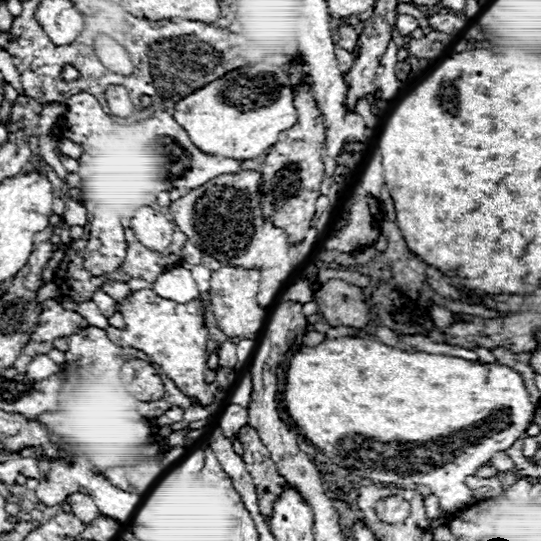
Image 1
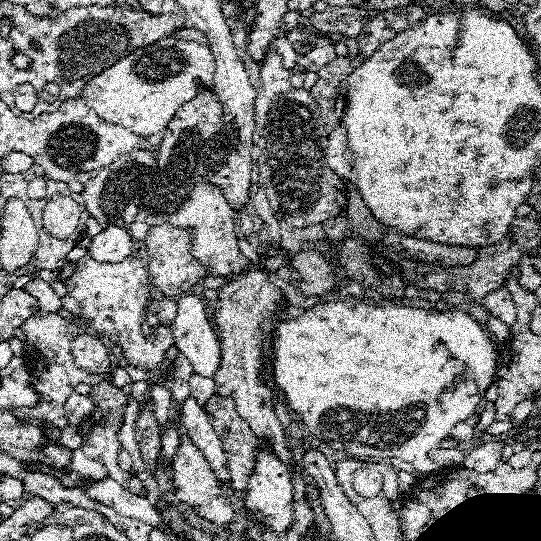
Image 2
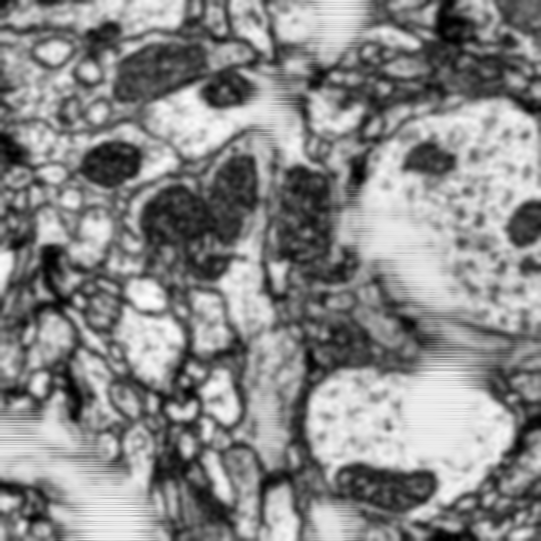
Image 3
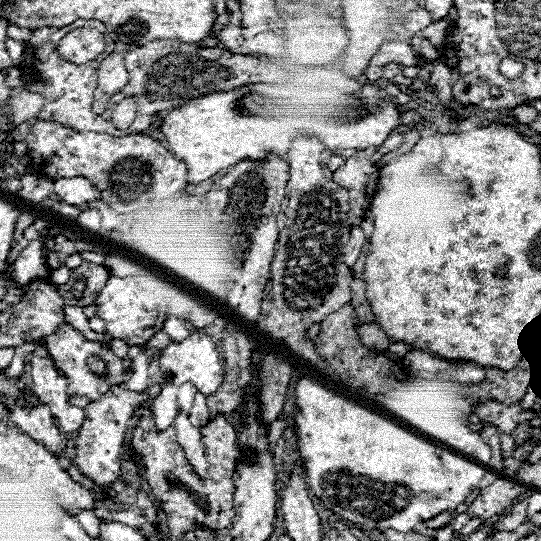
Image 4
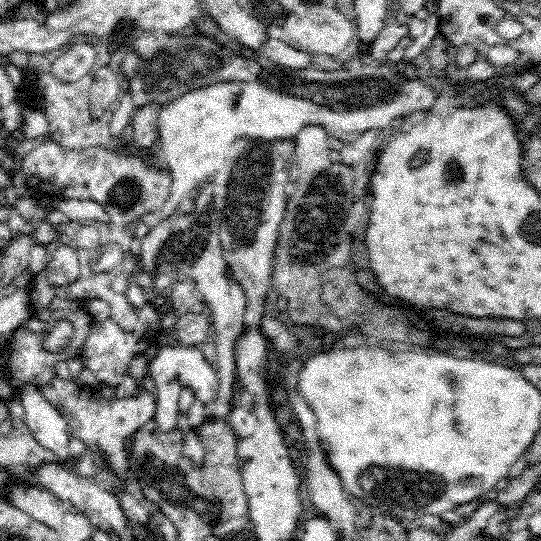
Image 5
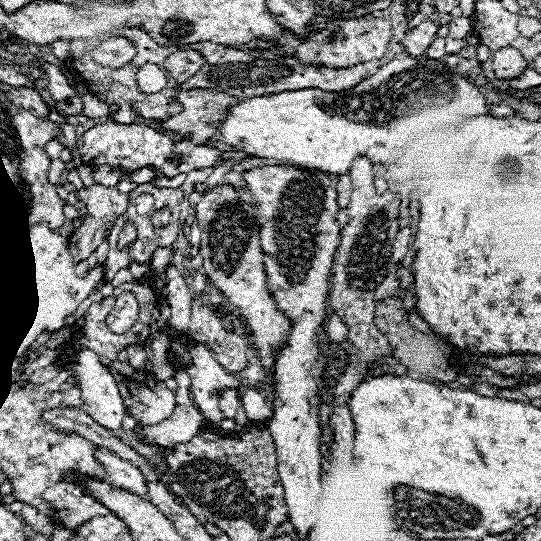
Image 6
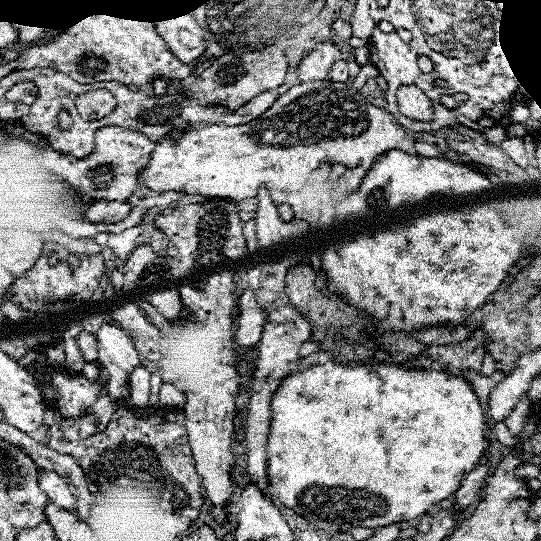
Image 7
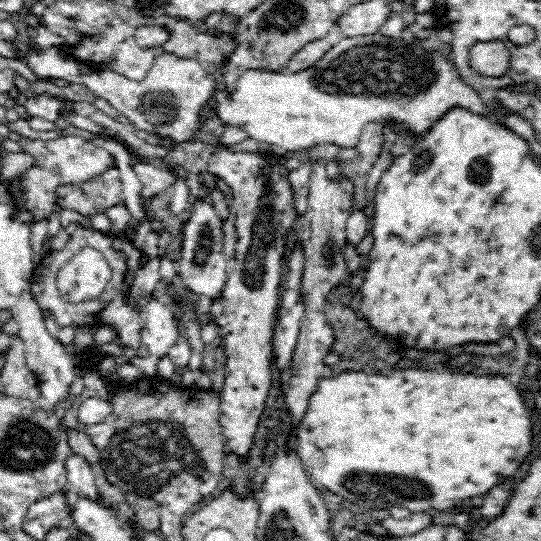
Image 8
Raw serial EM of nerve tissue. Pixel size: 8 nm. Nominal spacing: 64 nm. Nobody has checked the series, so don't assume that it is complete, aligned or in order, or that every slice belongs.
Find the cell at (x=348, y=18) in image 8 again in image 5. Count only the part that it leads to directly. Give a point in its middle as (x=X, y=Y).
(x=390, y=37)

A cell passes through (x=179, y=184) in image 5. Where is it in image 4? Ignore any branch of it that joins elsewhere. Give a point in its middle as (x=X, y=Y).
(x=211, y=135)

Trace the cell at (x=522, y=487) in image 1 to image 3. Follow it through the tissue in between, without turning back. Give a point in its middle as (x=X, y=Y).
(x=484, y=531)

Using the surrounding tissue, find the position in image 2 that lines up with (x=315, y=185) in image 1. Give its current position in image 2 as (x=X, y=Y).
(x=246, y=135)

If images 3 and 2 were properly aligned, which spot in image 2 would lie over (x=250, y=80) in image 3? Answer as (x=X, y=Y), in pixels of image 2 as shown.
(x=190, y=49)

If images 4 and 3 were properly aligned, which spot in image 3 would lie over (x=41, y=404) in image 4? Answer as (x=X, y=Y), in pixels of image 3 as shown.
(x=76, y=429)

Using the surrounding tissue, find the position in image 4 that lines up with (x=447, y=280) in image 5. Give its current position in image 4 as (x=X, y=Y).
(x=435, y=319)

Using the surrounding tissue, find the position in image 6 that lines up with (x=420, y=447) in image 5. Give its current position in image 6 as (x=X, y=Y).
(x=450, y=474)

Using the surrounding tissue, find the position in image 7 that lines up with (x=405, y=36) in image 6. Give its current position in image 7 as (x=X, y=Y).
(x=308, y=61)

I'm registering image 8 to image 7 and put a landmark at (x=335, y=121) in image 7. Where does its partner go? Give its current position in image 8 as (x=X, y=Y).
(x=390, y=77)

